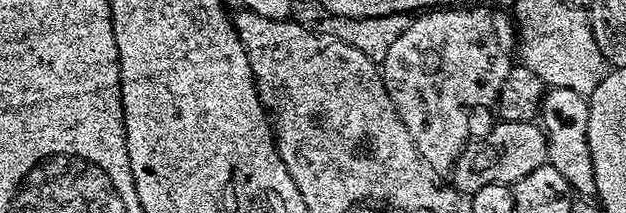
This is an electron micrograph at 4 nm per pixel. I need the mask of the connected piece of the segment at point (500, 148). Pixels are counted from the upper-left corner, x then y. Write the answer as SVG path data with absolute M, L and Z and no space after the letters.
M499 121L497 125L492 127L479 142L471 141L462 150L461 156L454 162L453 189L462 194L474 195L480 192L480 188L488 188L488 184L510 186L528 176L528 172L536 172L536 168L547 165L546 131L537 121Z

